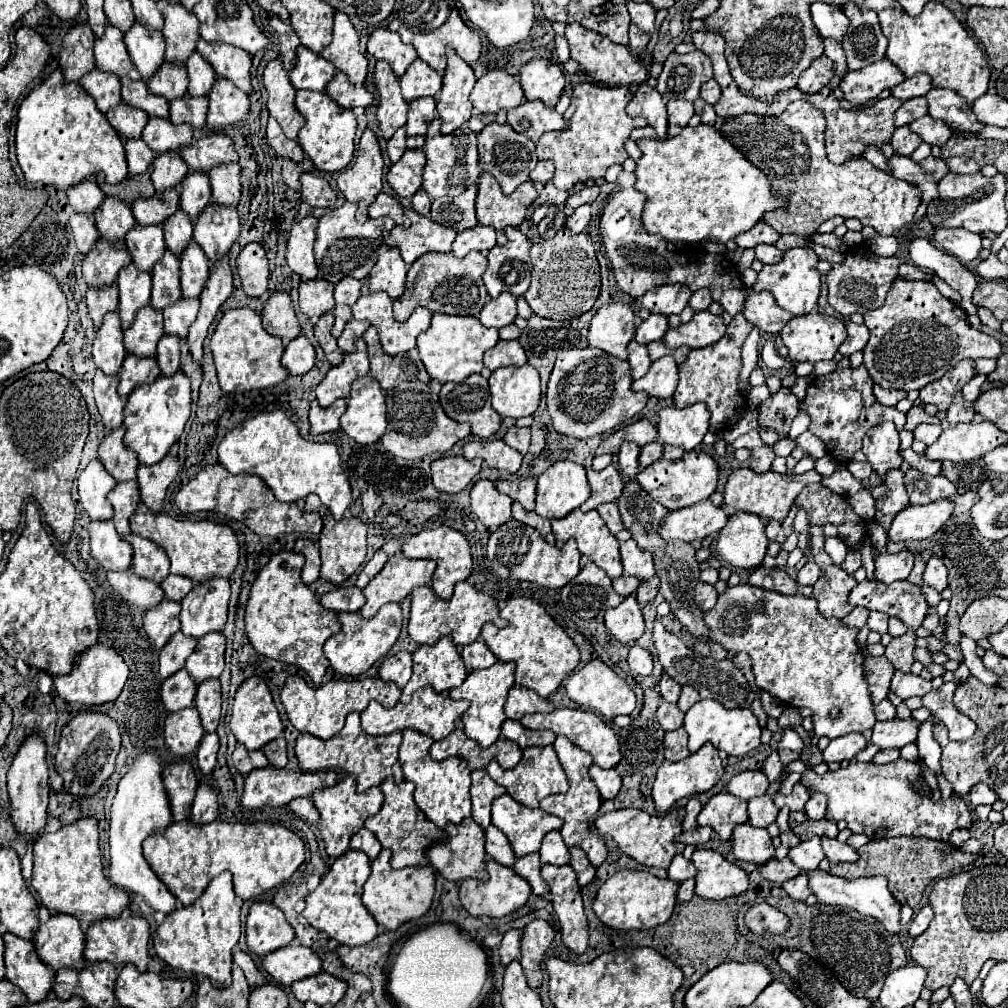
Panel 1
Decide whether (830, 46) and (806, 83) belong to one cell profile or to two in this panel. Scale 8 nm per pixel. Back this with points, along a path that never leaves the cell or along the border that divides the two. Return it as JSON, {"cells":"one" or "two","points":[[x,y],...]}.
{"cells":"two","points":[[824,54],[827,57],[829,57],[829,59],[833,60],[835,76]]}

